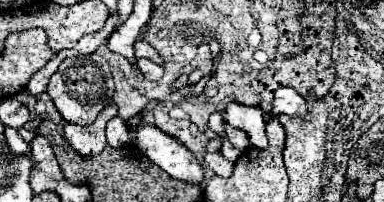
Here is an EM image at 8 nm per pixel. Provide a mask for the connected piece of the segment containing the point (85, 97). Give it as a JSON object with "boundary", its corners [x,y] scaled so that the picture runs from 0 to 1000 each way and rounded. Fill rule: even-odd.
{"boundary":[[[253,262],[174,282],[154,322],[154,351],[133,381],[122,421],[122,460],[169,599],[232,619],[247,599],[258,550],[289,510],[289,480],[294,480],[294,381],[289,381],[284,312]]]}

